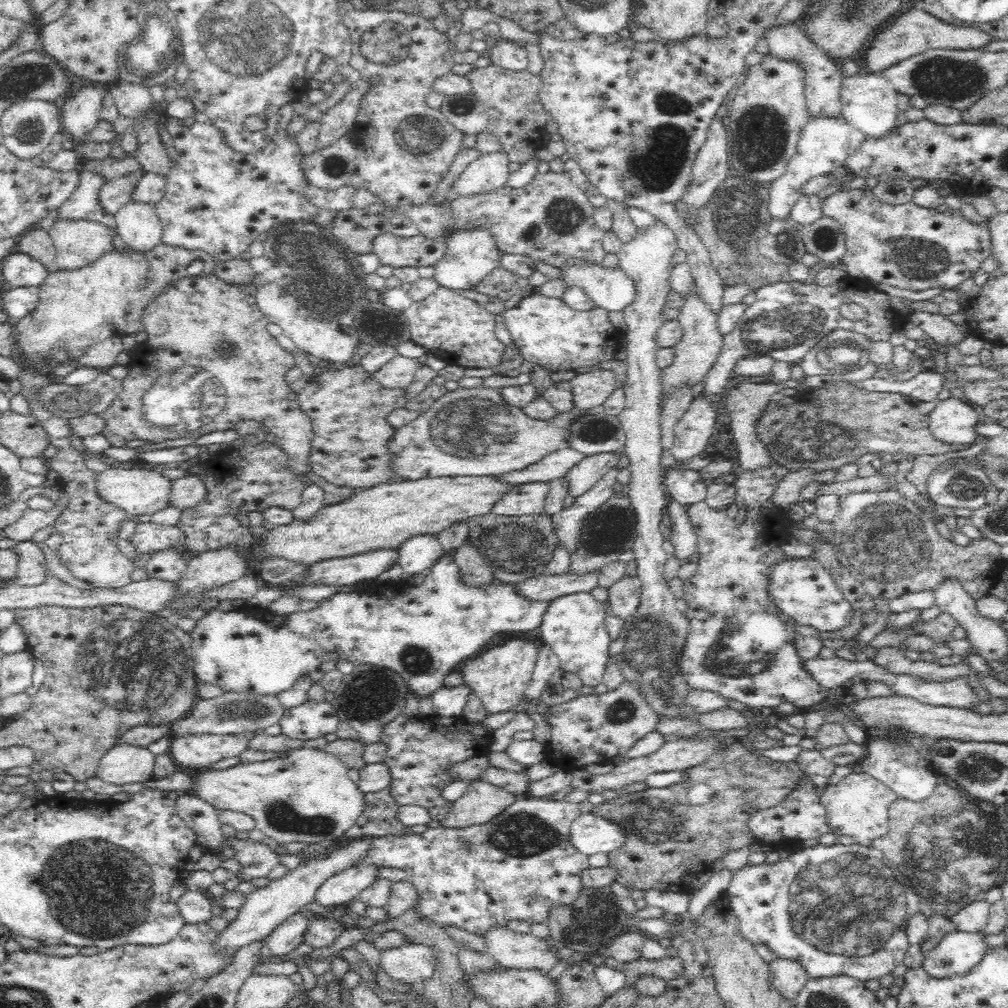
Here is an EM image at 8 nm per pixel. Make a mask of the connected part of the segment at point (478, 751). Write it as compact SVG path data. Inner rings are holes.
M403 712L383 727L381 742L386 745L382 762L391 774L391 795L399 806L417 804L428 810L433 820L443 821L453 802L444 799L442 790L451 782L451 768L474 756L488 756L493 731L484 721L464 721L461 716L442 717L436 714L408 718Z

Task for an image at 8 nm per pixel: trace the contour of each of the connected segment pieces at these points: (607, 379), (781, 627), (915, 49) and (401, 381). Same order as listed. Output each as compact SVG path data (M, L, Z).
M596 369L592 372L577 373L568 380L571 386L573 408L588 411L600 406L618 386L612 371Z
M776 463L768 470L742 472L732 484L736 490L735 502L726 510L711 510L702 500L682 505L696 533L700 559L696 574L677 586L679 594L687 603L686 615L690 623L684 648L676 662L678 671L684 679L684 684L690 689L712 691L722 695L726 702L740 702L759 711L774 710L781 702L792 702L796 708L803 709L820 704L826 698L826 689L820 687L804 671L803 660L796 655L796 649L791 644L791 626L767 594L768 568L774 562L788 558L780 549L784 542L764 541L788 538L785 523L790 521L790 516L787 517L781 510L771 508L768 504L768 499L787 473Z
M918 7L902 14L894 23L880 32L872 39L872 44L866 54L862 57L857 57L857 59L862 66L862 73L874 74L883 72L893 64L906 60L910 56L926 52L926 50L936 48L948 50L979 49L991 41L991 36L986 34L982 28L977 30L976 27L959 28L959 26L951 26L951 24L927 14Z
M397 354L373 374L374 380L386 389L408 388L414 381L414 373L419 369L418 363L418 359Z

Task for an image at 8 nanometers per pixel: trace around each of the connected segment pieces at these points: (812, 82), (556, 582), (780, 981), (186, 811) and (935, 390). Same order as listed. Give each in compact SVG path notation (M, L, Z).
M791 20L790 23L784 25L773 25L768 28L763 40L768 54L782 59L795 58L795 60L803 62L806 71L804 94L806 94L806 101L808 102L810 119L830 118L836 120L843 117L841 114L840 86L845 75L833 58L807 38L800 21Z
M592 570L587 574L572 574L572 572L550 576L543 574L516 584L520 597L532 601L550 602L556 598L577 593L590 593L599 586L600 570Z
M776 958L769 962L771 982L786 999L795 1000L806 985L808 973L798 962Z
M180 793L175 807L178 816L194 831L196 844L221 854L224 836L214 807L191 793Z
M924 370L906 381L893 381L893 378L884 379L874 376L856 383L864 390L903 394L908 398L915 398L918 402L936 402L938 394L943 389L944 376L940 372Z

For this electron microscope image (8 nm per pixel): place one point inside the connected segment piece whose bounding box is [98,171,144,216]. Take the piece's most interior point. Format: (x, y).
(113, 195)

